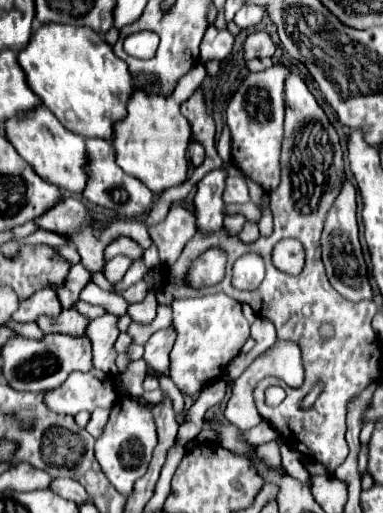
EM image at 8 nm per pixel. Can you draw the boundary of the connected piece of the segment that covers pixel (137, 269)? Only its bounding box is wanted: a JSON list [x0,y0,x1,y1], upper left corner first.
[116,259,148,291]

